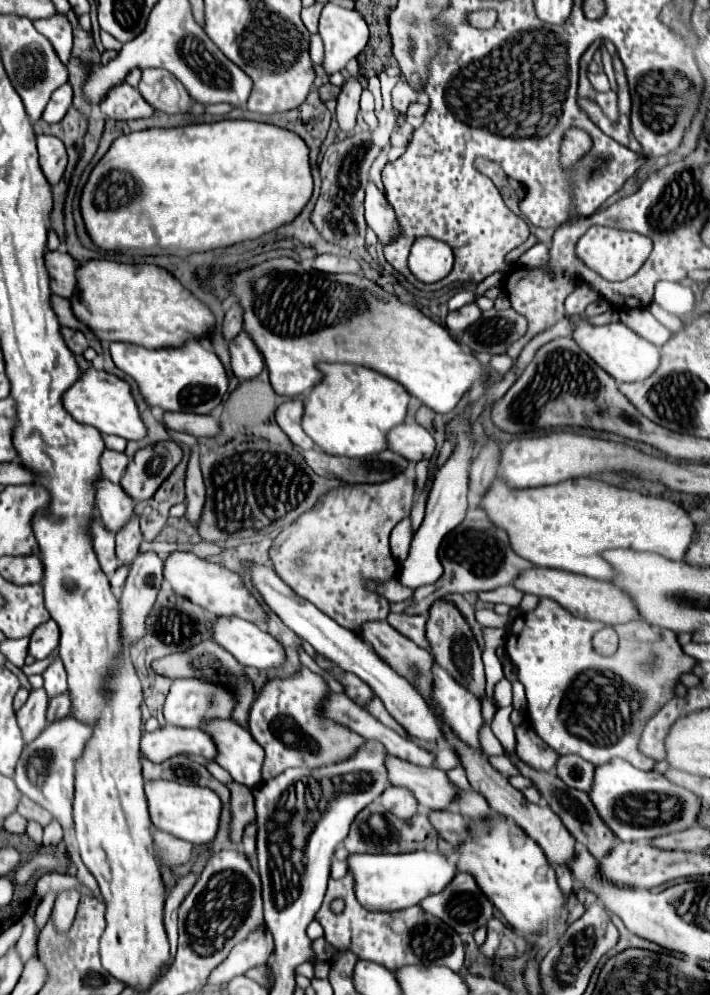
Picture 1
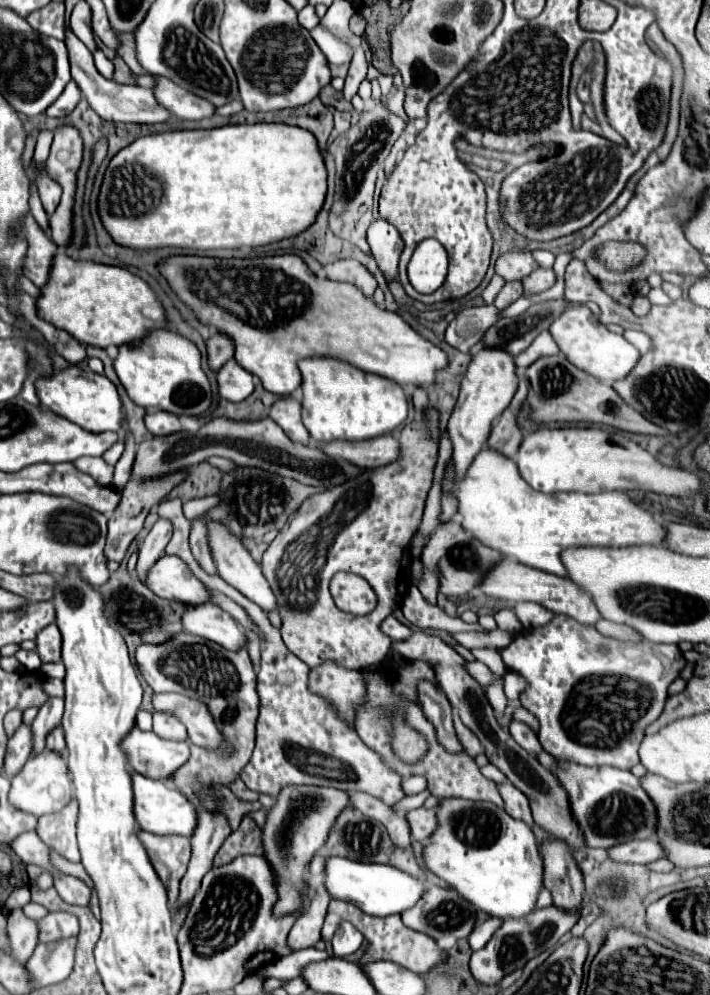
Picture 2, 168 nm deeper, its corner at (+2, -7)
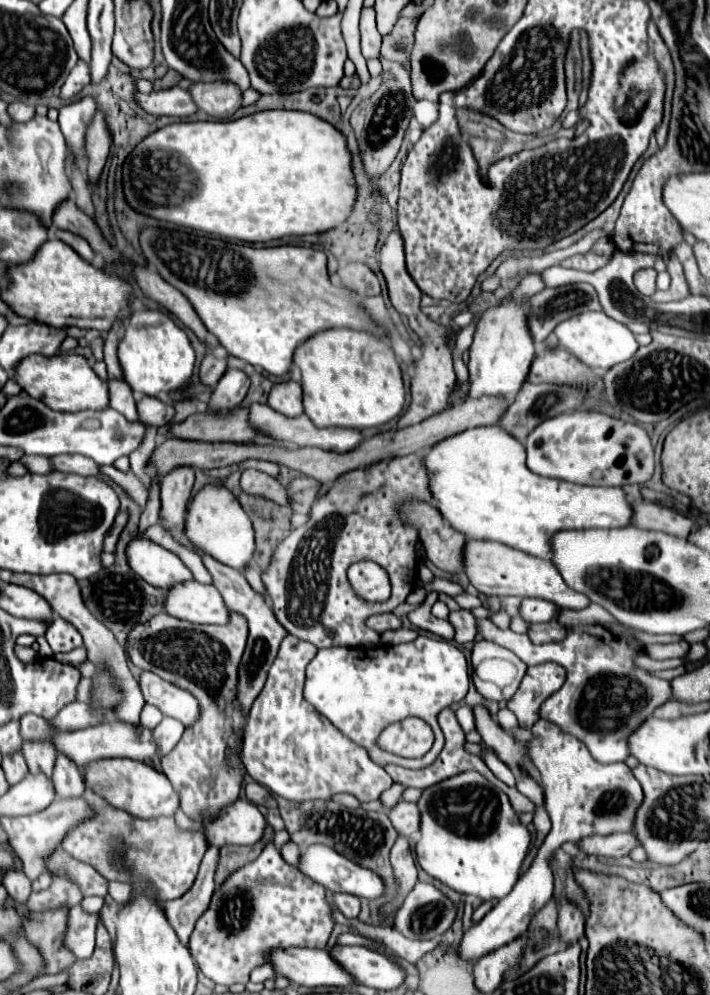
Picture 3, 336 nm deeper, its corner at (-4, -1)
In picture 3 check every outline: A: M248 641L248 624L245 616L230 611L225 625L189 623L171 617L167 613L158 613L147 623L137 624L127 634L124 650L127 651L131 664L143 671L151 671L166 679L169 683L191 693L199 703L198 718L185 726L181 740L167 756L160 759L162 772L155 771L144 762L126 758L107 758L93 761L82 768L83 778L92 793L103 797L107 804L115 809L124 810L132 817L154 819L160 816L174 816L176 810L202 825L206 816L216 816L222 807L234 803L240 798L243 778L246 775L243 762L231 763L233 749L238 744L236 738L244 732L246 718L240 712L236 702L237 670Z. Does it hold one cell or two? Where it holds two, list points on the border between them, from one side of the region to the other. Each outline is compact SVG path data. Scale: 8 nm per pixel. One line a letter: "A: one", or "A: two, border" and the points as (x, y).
A: two, border (162, 771), (178, 797), (178, 809)

